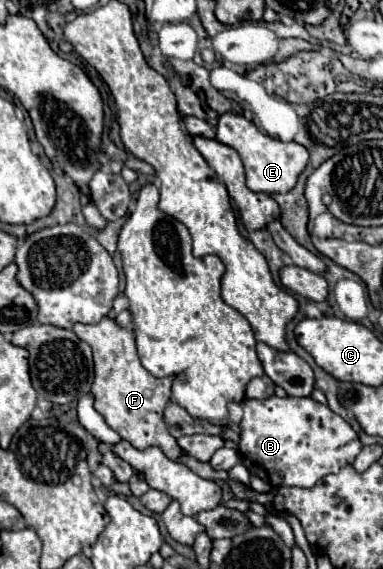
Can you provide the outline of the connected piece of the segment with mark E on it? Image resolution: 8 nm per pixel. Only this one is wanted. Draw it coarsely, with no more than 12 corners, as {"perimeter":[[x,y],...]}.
{"perimeter":[[220,115],[216,139],[238,151],[246,185],[288,193],[308,163],[302,145]]}

